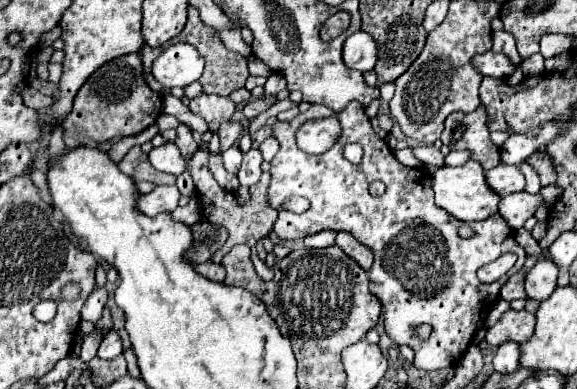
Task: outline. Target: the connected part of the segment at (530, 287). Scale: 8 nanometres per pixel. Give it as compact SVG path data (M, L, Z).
M541 258L525 278L527 298L541 302L547 296L551 296L551 292L557 288L557 272L559 270L553 262L547 262Z

